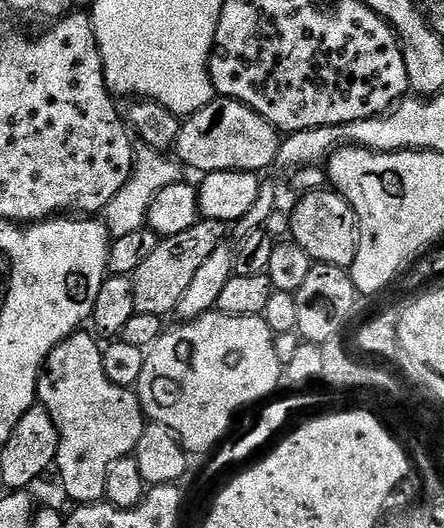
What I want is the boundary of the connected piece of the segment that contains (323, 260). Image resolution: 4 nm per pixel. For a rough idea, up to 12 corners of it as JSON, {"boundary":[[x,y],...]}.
{"boundary":[[307,190],[290,214],[311,263],[348,268],[358,217],[344,195]]}

